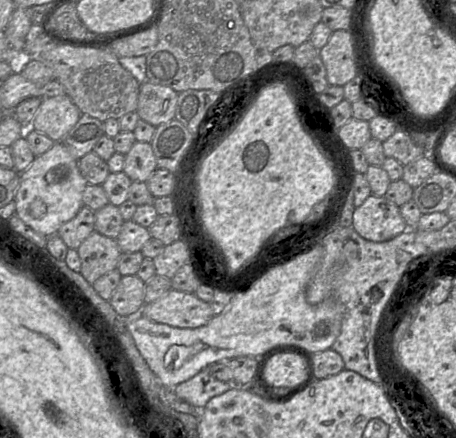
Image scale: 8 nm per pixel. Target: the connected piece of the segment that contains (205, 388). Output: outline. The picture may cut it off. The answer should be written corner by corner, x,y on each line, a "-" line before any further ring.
205,368
191,379
174,387
176,395
196,407
205,407
207,402
235,386
212,377

